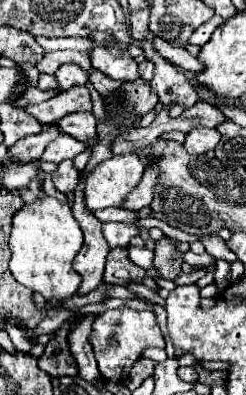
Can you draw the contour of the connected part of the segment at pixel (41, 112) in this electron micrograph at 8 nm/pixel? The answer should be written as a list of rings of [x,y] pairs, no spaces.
[[[72,87],[68,91],[54,95],[52,99],[48,99],[44,103],[26,105],[24,111],[28,111],[42,125],[48,125],[48,123],[56,123],[64,115],[70,115],[76,111],[92,111],[92,99],[90,99],[90,93],[86,87]]]

